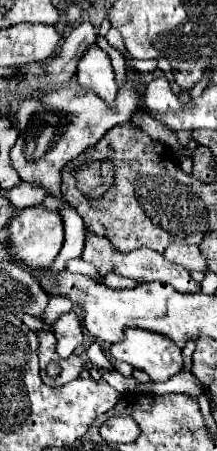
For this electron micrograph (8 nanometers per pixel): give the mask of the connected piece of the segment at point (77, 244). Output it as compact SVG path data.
M61 203L59 213L61 213L61 219L63 219L63 227L65 227L65 243L63 243L59 255L55 257L53 265L49 267L51 275L61 273L65 269L67 261L81 257L83 247L85 247L85 231L87 231L87 227L85 227L81 215L77 213L77 209L71 207L69 203Z

